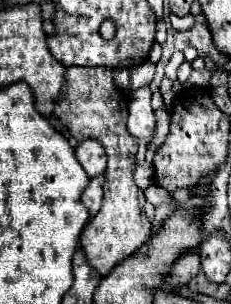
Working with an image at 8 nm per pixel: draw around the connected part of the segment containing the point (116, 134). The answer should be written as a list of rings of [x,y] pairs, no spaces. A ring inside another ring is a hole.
[[[68,67],[60,97],[54,107],[54,115],[68,127],[74,139],[98,139],[108,157],[108,167],[104,173],[104,205],[98,215],[88,221],[80,237],[80,245],[86,251],[90,267],[96,269],[100,277],[106,277],[116,263],[136,253],[152,233],[152,225],[142,213],[146,203],[144,193],[132,179],[138,139],[134,139],[126,129],[128,95],[116,89],[112,71],[106,67]]]

